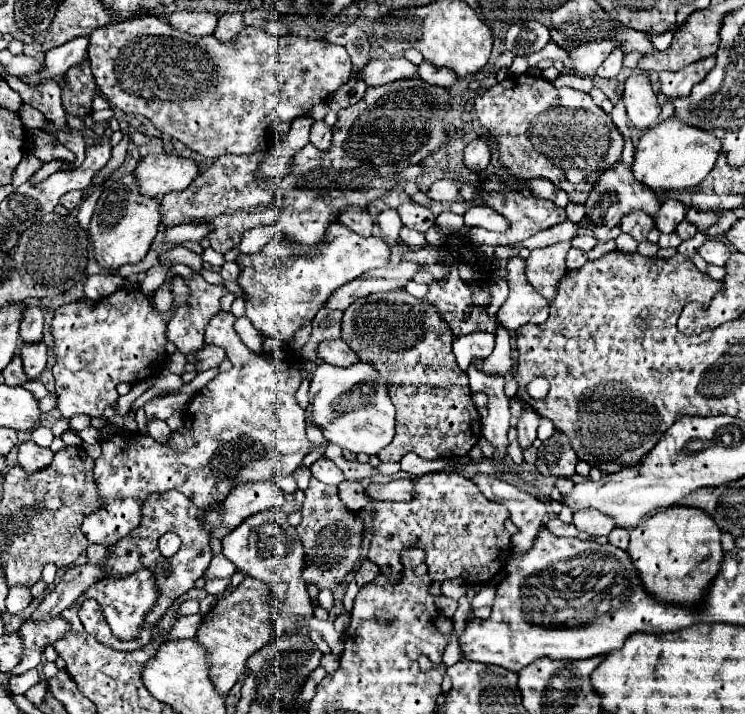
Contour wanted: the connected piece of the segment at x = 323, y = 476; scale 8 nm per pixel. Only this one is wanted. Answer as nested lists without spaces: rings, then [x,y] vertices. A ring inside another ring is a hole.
[[[318,458],[310,466],[310,472],[314,478],[318,478],[320,482],[326,482],[326,484],[340,484],[344,480],[342,470],[332,460],[326,460],[326,458]]]

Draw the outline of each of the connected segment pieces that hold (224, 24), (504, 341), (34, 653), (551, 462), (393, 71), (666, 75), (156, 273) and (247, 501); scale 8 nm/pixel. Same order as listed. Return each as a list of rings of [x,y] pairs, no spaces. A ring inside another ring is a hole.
[[[234,12],[234,14],[224,14],[224,16],[218,20],[218,24],[216,24],[216,28],[214,28],[212,34],[216,36],[216,40],[228,42],[228,40],[232,40],[242,28],[244,28],[244,24],[242,24],[242,14],[240,14],[240,12]]]
[[[496,328],[496,346],[494,352],[484,358],[484,360],[472,360],[482,372],[490,376],[506,376],[506,372],[512,370],[512,360],[510,360],[510,334],[506,328]]]
[[[52,618],[52,620],[40,622],[40,624],[24,622],[22,628],[18,630],[18,634],[22,636],[22,648],[24,648],[22,660],[16,668],[10,670],[10,674],[20,676],[20,674],[28,672],[30,668],[36,668],[40,664],[40,652],[48,644],[62,638],[68,630],[70,630],[70,626],[62,618]]]
[[[554,432],[552,438],[542,442],[538,448],[538,462],[536,470],[544,476],[574,476],[574,466],[578,456],[568,444],[568,438],[560,432]]]
[[[390,58],[390,60],[370,60],[362,72],[358,72],[358,80],[368,86],[382,86],[400,78],[412,78],[416,74],[416,66],[406,58]]]
[[[714,56],[694,62],[680,72],[660,72],[660,82],[662,82],[662,94],[666,98],[676,98],[676,96],[688,96],[692,86],[702,82],[706,74],[714,68]]]
[[[162,264],[150,268],[150,270],[146,272],[146,280],[140,284],[140,292],[142,292],[142,294],[152,294],[152,292],[164,282],[164,276],[166,276],[166,274],[168,274],[168,268],[164,268]]]
[[[274,480],[238,484],[238,488],[234,488],[234,492],[226,496],[222,512],[208,512],[206,526],[212,532],[218,526],[228,526],[234,530],[248,516],[272,506],[280,506],[282,502],[284,502],[284,492]]]

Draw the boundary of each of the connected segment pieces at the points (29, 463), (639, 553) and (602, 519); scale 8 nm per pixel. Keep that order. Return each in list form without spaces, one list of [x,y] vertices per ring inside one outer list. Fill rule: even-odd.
[[[24,442],[18,446],[18,464],[24,468],[24,472],[36,472],[46,466],[50,466],[52,450],[40,448],[34,442]]]
[[[674,506],[658,510],[632,528],[626,552],[650,596],[662,604],[678,604],[688,608],[694,608],[694,604],[706,596],[706,588],[710,588],[714,576],[718,576],[724,556],[720,546],[720,530],[708,514],[696,508]]]
[[[582,510],[574,514],[574,524],[578,530],[590,534],[590,536],[608,536],[612,528],[616,528],[614,520],[610,516],[598,512],[598,510]]]

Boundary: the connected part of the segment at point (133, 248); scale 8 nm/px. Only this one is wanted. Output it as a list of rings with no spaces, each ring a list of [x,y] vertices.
[[[126,174],[122,180],[110,184],[102,190],[92,220],[90,220],[90,238],[94,244],[96,262],[110,274],[118,272],[124,264],[138,264],[150,250],[150,244],[160,226],[160,204],[156,198],[142,196],[136,188],[134,176]]]

